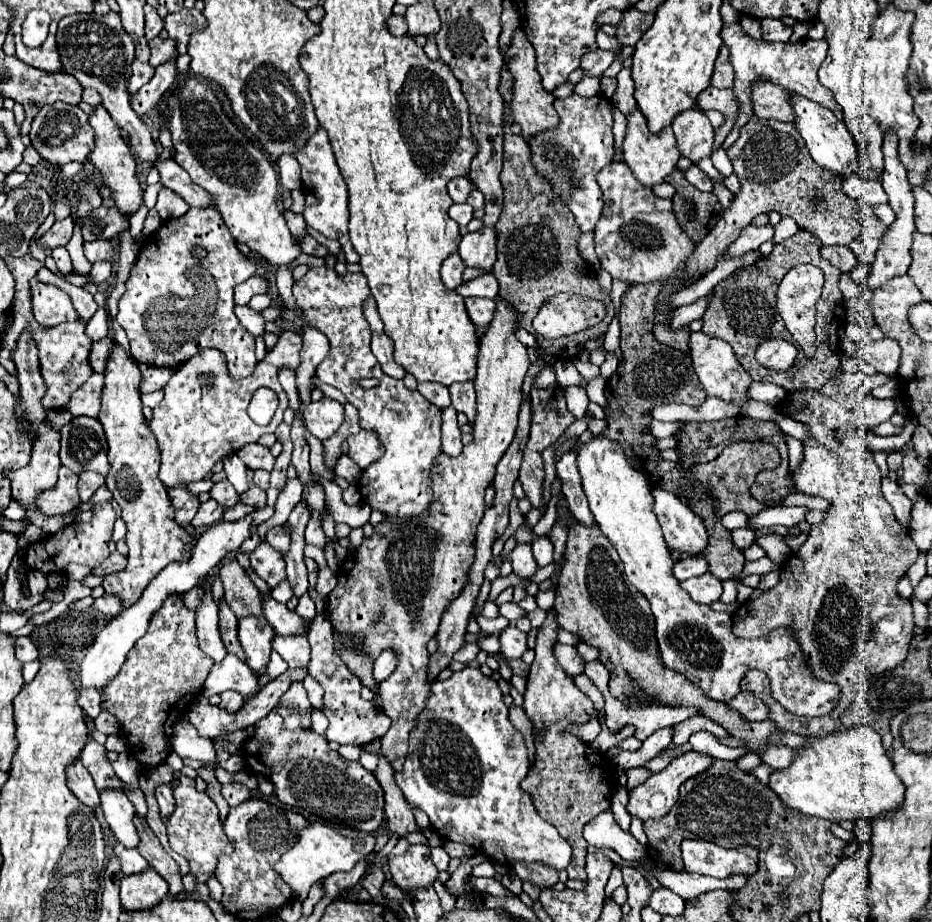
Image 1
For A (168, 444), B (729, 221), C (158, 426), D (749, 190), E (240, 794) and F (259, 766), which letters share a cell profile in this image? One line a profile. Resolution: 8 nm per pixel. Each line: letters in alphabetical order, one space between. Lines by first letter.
A C
B D
E
F

